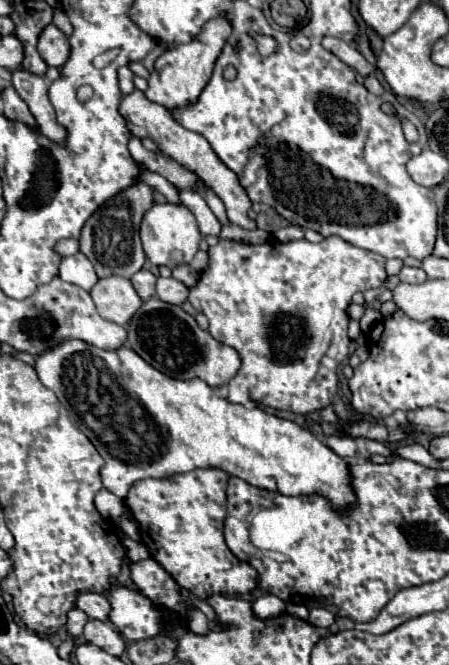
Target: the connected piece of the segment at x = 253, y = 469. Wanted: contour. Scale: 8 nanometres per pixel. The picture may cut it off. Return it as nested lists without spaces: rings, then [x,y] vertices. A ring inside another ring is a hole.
[[[81,340],[61,342],[57,348],[37,356],[35,370],[45,388],[53,390],[59,402],[77,420],[79,430],[93,442],[105,464],[101,468],[103,486],[119,498],[127,496],[133,482],[143,478],[165,478],[171,474],[191,472],[195,468],[219,468],[237,476],[251,486],[277,492],[283,496],[319,494],[329,500],[335,512],[349,510],[357,496],[351,488],[349,464],[317,440],[309,430],[291,420],[277,418],[261,408],[245,408],[219,398],[203,380],[175,380],[149,366],[131,348],[101,350]]]

